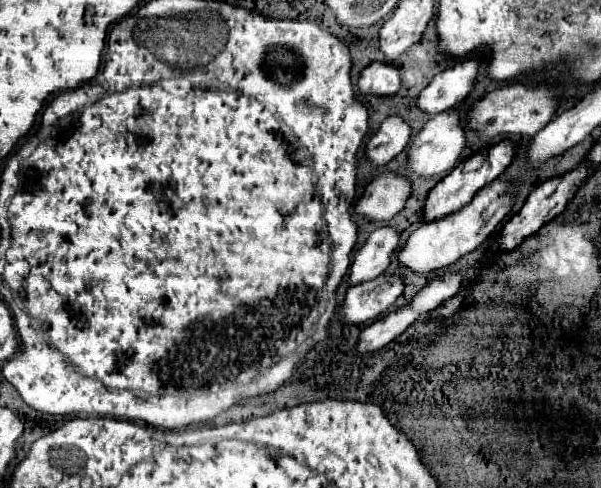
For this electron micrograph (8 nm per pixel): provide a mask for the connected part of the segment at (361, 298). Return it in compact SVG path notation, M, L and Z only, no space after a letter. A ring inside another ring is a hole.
M382 274L376 280L362 282L354 288L348 288L346 298L338 312L338 320L342 324L362 324L368 320L376 320L396 302L396 298L402 292L404 284L390 282L388 274Z

